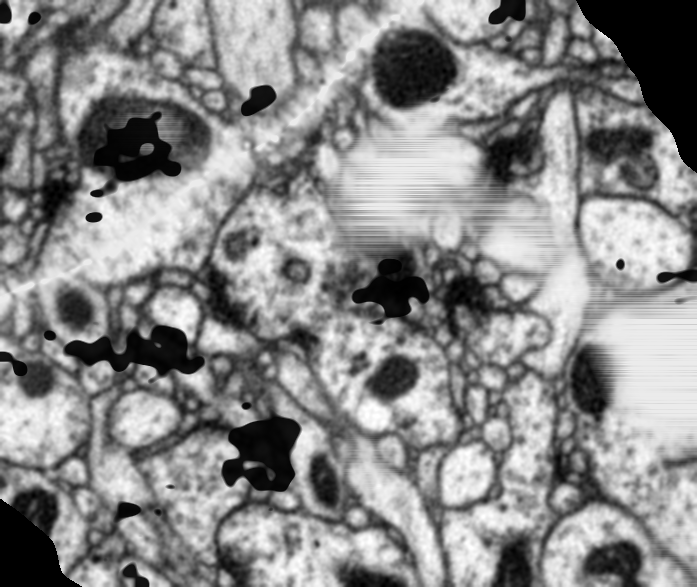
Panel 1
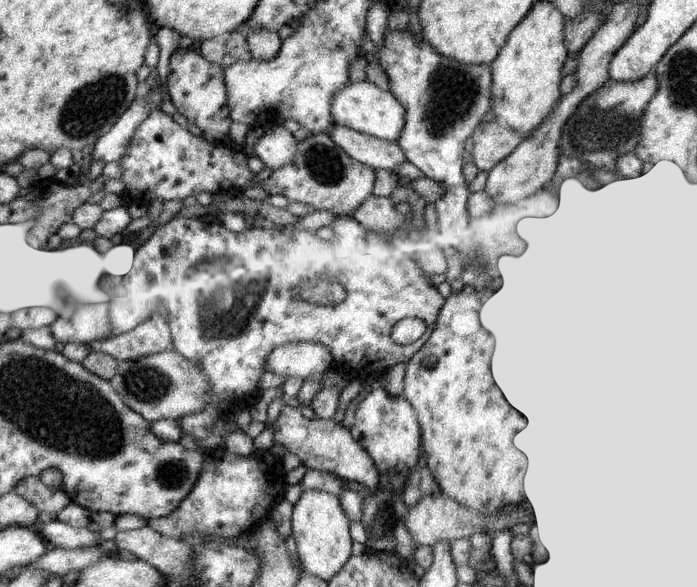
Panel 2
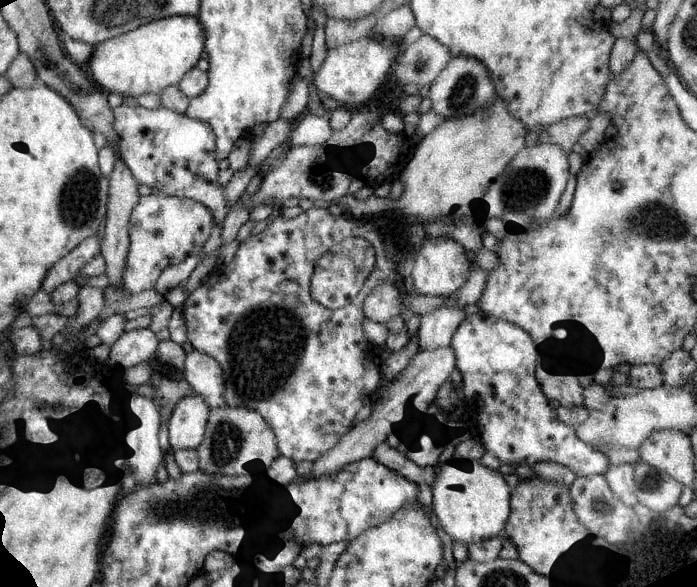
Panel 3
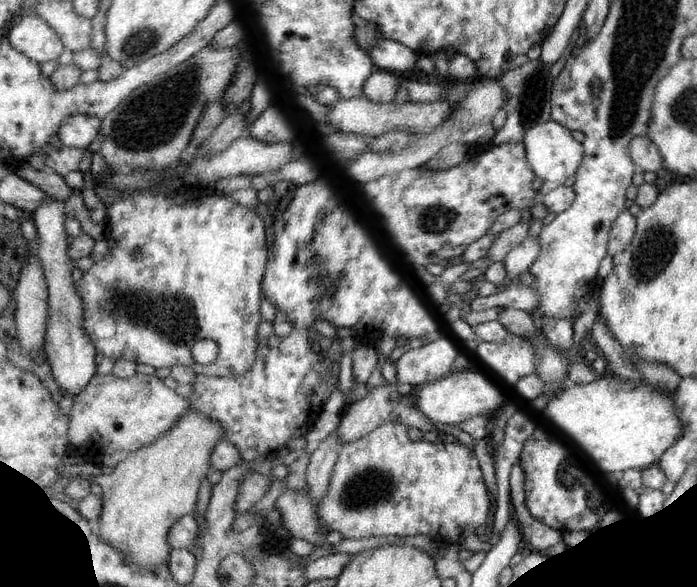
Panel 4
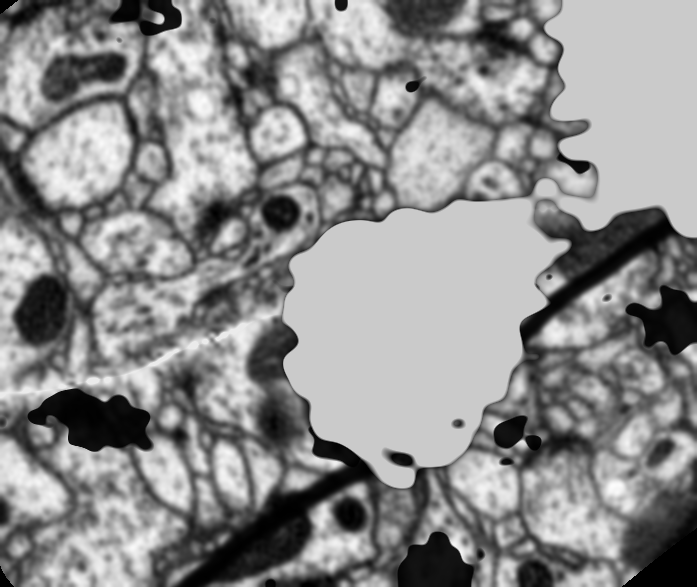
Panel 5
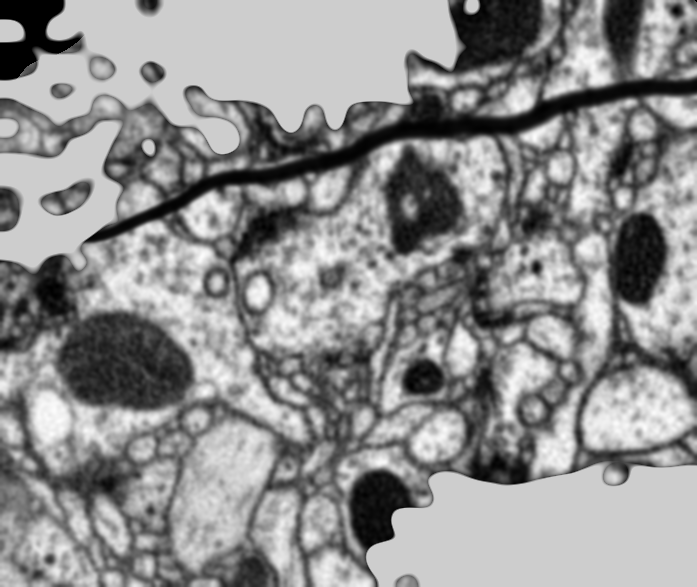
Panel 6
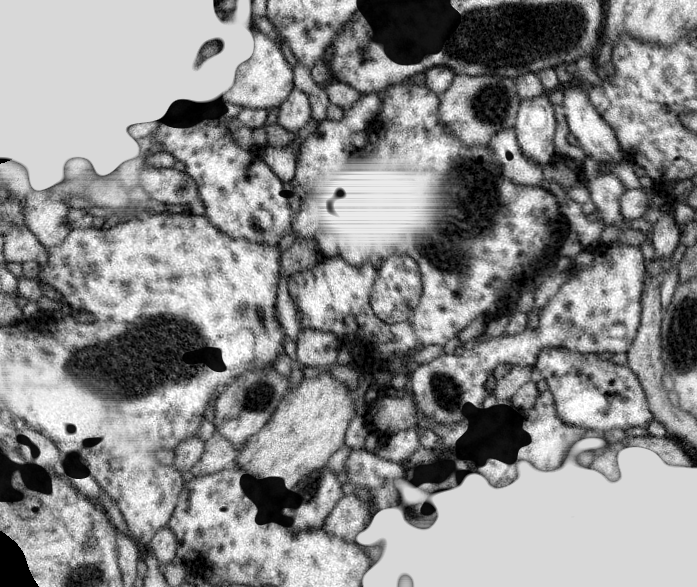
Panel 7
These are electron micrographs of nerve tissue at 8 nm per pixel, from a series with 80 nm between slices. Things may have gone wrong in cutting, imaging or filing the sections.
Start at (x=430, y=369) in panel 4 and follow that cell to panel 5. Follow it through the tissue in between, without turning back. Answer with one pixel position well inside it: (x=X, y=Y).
(x=232, y=231)

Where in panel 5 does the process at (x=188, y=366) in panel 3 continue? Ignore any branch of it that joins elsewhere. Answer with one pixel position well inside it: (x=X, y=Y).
(x=264, y=466)

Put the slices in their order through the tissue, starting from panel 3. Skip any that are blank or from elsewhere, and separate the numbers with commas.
3, 7, 5, 2, 6, 1, 4

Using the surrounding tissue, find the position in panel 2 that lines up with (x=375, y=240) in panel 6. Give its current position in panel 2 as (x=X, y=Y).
(x=284, y=294)

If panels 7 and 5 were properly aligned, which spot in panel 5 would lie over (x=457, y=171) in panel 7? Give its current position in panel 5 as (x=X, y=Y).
(x=295, y=447)

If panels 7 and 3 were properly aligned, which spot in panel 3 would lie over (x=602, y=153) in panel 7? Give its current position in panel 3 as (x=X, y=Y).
(x=133, y=379)

